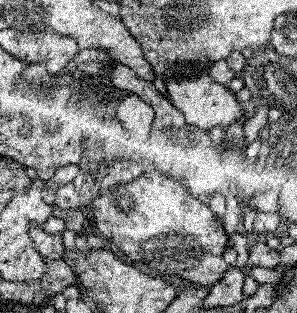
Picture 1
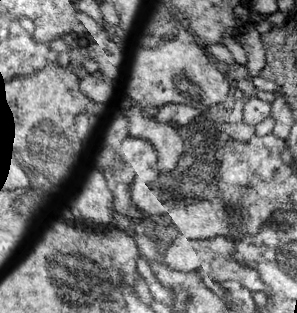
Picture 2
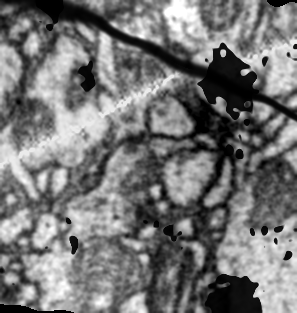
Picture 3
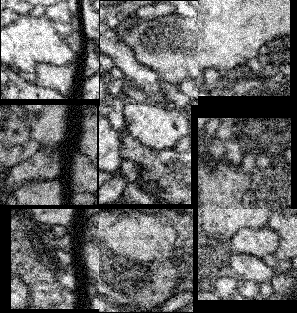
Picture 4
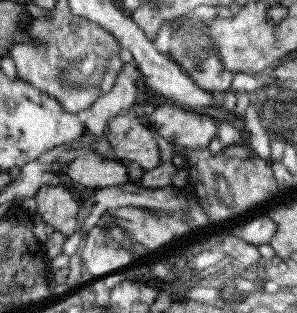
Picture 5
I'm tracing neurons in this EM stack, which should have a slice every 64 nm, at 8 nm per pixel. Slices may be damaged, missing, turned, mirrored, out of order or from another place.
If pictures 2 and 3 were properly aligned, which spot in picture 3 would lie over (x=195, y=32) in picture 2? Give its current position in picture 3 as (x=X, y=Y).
(x=25, y=71)

